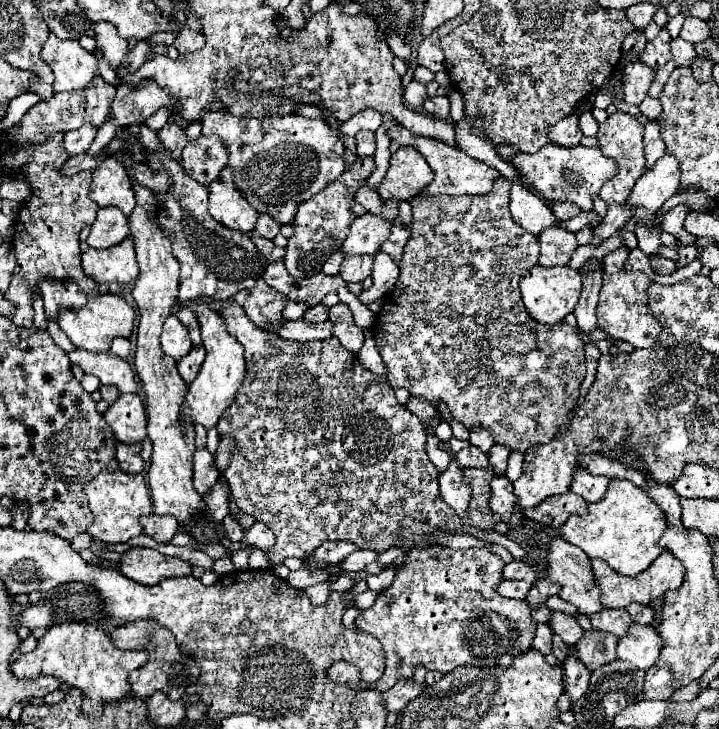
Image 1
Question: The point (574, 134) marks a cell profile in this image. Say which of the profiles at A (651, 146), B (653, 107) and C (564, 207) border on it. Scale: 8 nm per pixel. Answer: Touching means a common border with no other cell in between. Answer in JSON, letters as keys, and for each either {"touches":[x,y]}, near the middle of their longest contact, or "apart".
{"A":"apart","B":"apart","C":"apart"}

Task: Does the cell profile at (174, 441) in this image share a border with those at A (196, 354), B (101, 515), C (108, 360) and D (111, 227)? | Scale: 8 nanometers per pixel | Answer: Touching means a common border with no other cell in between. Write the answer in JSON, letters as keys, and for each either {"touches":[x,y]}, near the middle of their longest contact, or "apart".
{"A":{"touches":[179,374]},"B":{"touches":[149,492]},"C":{"touches":[137,378]},"D":{"touches":[128,224]}}

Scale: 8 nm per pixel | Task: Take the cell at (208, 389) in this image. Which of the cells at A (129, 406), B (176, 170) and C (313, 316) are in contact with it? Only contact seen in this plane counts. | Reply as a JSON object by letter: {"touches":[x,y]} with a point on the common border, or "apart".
{"A":"apart","B":{"touches":[203,299]},"C":"apart"}

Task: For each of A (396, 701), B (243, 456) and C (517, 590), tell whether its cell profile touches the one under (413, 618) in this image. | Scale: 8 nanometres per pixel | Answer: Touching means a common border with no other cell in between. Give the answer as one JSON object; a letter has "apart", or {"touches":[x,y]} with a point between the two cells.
{"A":{"touches":[395,683]},"B":{"touches":[420,547]},"C":{"touches":[506,596]}}

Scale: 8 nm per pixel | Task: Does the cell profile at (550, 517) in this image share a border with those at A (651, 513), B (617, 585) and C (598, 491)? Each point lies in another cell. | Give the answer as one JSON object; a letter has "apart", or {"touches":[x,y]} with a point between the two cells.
{"A":{"touches":[576,514]},"B":"apart","C":{"touches":[580,495]}}

